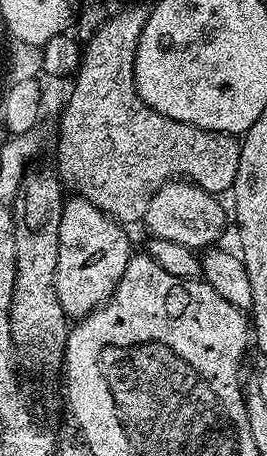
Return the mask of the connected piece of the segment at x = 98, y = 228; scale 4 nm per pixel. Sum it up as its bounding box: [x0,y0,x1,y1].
[54,195,134,319]

